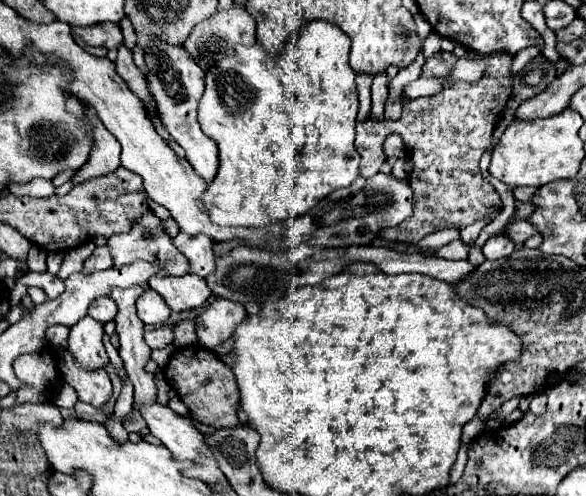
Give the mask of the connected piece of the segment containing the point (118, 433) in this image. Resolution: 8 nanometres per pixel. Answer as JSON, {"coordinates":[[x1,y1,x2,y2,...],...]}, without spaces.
{"coordinates":[[108,414,102,424,106,426,106,430,110,432,110,436,112,436,114,440,118,440,118,442,126,442,126,440,128,440,128,432,124,430,122,422,114,418,114,414]]}

